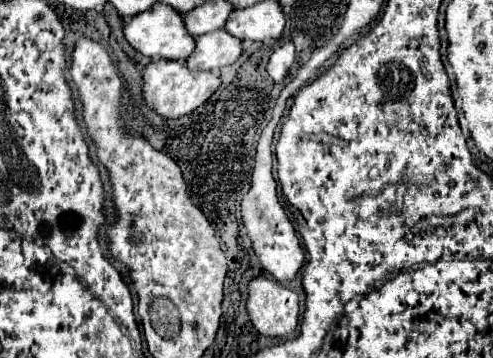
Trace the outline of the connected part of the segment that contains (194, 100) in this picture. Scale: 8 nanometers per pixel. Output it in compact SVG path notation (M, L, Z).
M158 59L152 61L142 71L142 97L144 103L156 111L164 119L180 119L206 103L206 99L216 91L220 85L220 75L212 71L190 71L186 69L184 61L166 61Z

